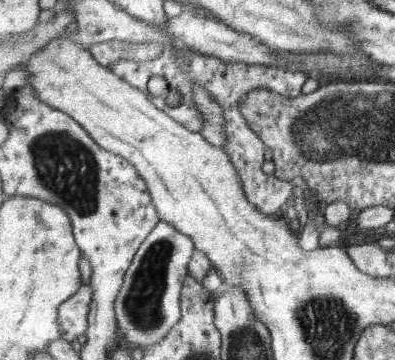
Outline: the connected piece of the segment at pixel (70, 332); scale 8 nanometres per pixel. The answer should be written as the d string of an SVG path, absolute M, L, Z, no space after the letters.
M82 285L78 293L64 301L58 307L58 327L62 337L68 341L76 341L80 335L86 335L89 328L89 315L91 303L94 299L95 289L89 285Z

